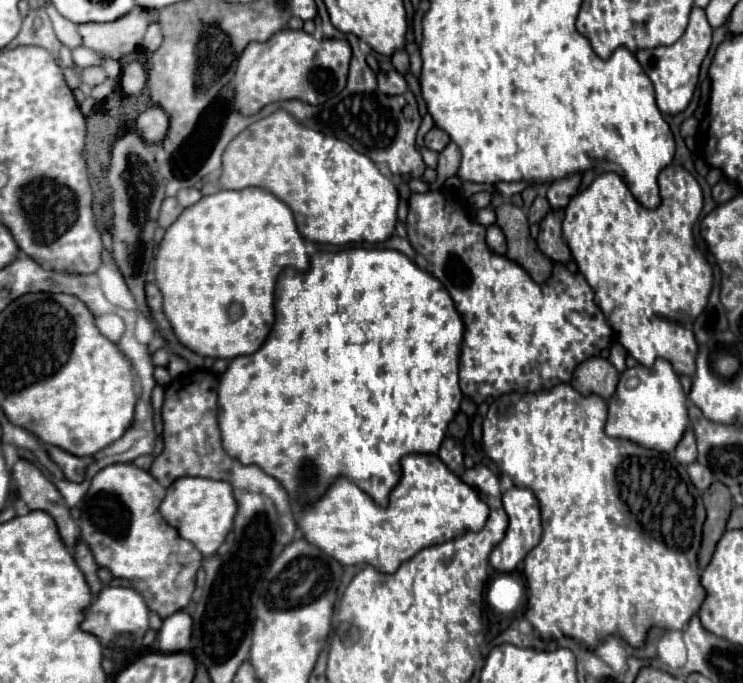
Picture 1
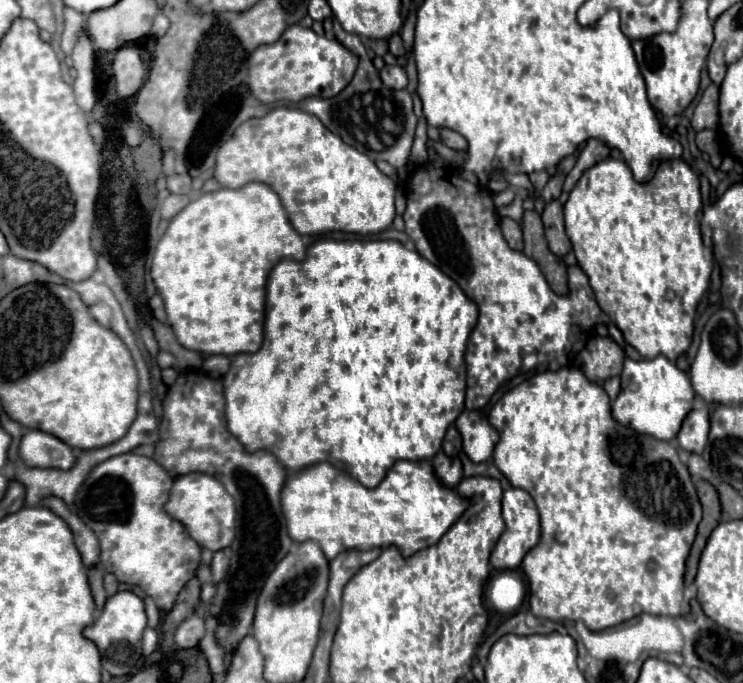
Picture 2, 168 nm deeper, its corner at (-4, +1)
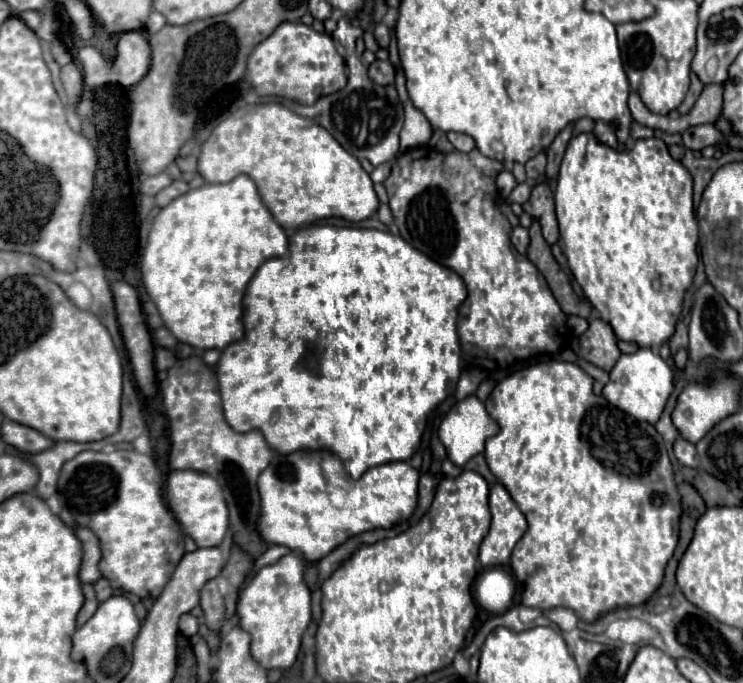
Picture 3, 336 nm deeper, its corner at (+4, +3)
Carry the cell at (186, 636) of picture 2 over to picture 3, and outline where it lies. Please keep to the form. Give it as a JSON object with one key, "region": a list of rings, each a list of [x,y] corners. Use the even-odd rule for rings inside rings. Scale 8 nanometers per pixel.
{"region":[[[182,614],[180,616],[180,632],[188,638],[198,634],[198,618],[194,618],[192,614]]]}

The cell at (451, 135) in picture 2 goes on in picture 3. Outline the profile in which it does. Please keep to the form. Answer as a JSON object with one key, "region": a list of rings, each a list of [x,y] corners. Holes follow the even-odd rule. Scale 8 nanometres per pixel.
{"region":[[[448,132],[448,140],[454,144],[454,148],[456,150],[460,150],[460,152],[470,152],[474,146],[476,146],[476,142],[468,136],[468,134],[460,134],[460,132]]]}

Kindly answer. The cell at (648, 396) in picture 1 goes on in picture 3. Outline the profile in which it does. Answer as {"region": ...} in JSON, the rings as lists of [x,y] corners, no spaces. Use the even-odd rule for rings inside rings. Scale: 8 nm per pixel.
{"region":[[[638,348],[634,354],[622,354],[618,358],[616,366],[610,370],[610,380],[604,386],[602,394],[610,404],[628,412],[636,420],[656,424],[662,416],[672,388],[672,368],[662,360],[662,356],[652,348]]]}

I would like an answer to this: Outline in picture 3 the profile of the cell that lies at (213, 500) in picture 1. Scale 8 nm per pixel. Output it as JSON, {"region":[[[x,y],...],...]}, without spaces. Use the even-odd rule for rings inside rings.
{"region":[[[172,470],[168,474],[166,492],[168,506],[176,514],[186,536],[190,536],[200,548],[222,544],[222,538],[228,528],[228,508],[220,484],[210,474],[196,470]]]}

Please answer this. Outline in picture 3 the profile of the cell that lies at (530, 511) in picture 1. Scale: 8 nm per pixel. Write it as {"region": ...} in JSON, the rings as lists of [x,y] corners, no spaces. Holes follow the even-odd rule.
{"region":[[[494,484],[490,488],[490,512],[490,532],[480,544],[478,558],[484,568],[508,566],[514,544],[526,532],[526,518],[502,484]]]}

